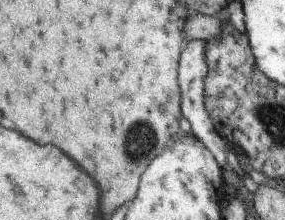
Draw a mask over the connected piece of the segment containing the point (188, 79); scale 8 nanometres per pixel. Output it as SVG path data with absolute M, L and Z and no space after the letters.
M200 40L189 41L188 45L186 45L186 51L182 51L180 77L182 116L184 116L192 126L191 134L204 143L204 146L214 155L221 169L224 170L227 167L231 169L230 164L227 162L227 140L216 133L214 121L212 121L212 117L208 115L208 111L204 108L204 79L206 79L206 75L208 74L206 53L204 53L204 51L206 51L206 42Z

